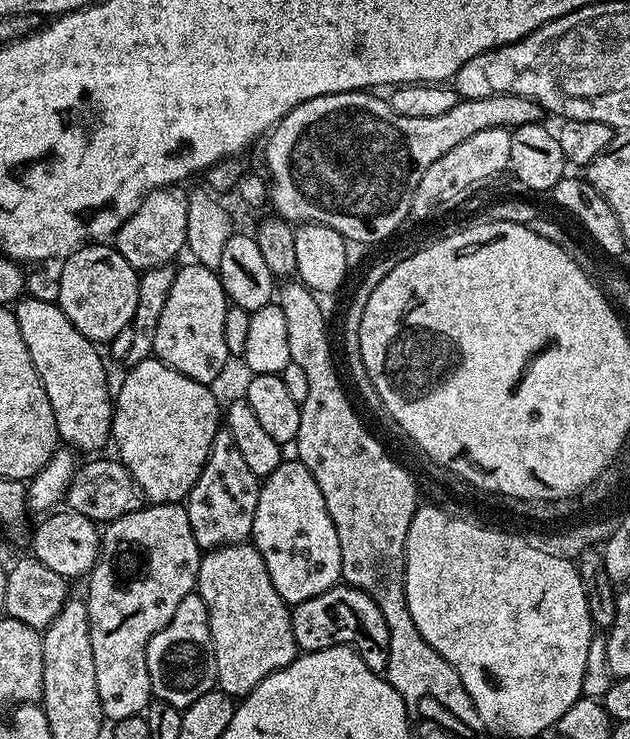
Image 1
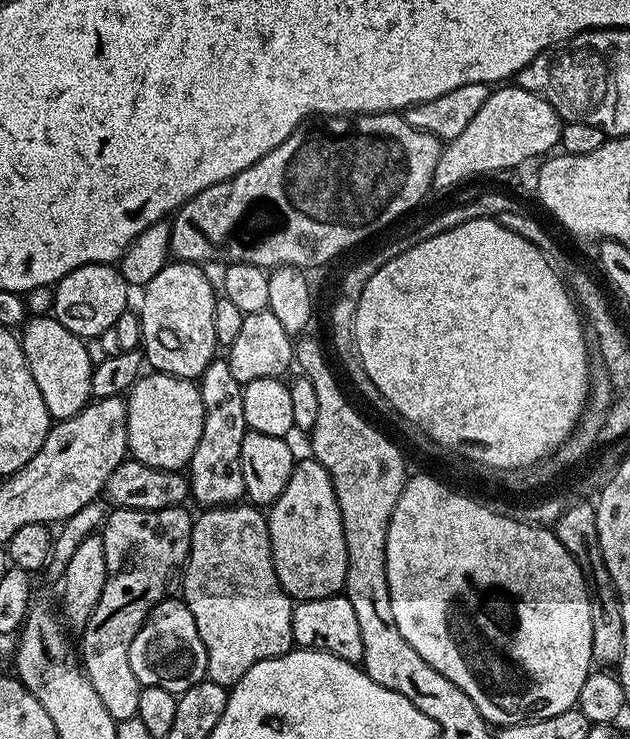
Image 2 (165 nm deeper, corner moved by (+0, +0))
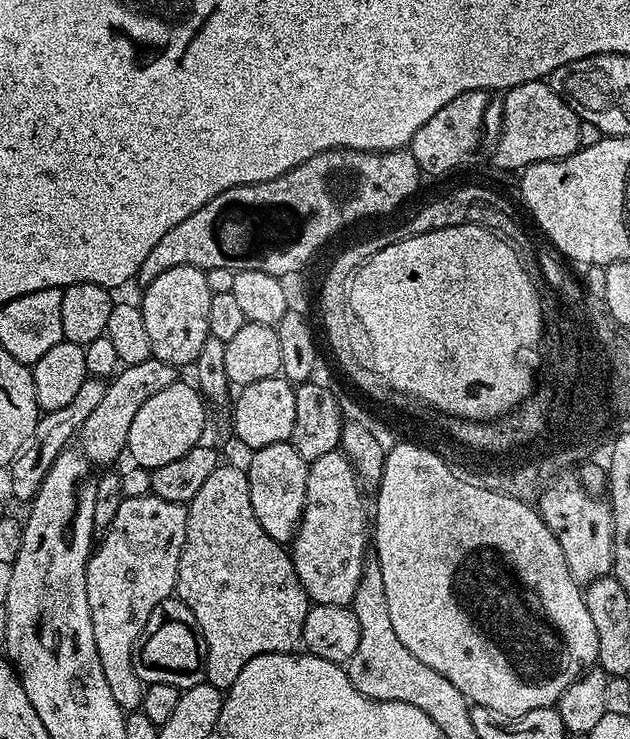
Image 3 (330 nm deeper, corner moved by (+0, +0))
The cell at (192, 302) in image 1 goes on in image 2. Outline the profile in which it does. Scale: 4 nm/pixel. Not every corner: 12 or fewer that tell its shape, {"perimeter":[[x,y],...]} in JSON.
{"perimeter":[[168,262],[142,288],[149,369],[195,381],[217,355],[217,289]]}

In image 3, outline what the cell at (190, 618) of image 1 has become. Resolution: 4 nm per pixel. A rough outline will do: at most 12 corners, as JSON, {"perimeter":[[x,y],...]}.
{"perimeter":[[178,598],[146,618],[134,670],[145,685],[205,683],[198,618]]}

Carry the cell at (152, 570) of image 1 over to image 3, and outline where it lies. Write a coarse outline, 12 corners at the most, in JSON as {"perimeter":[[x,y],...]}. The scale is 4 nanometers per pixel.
{"perimeter":[[124,498],[88,557],[98,662],[126,714],[136,643],[175,593],[188,509]]}

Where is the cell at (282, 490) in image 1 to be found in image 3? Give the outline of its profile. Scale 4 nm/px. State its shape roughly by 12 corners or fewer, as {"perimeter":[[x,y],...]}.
{"perimeter":[[343,451],[309,463],[290,541],[312,604],[348,606],[370,512]]}

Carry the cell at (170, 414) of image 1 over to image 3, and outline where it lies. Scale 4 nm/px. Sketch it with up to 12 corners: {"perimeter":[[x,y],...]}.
{"perimeter":[[191,383],[138,409],[127,455],[149,470],[204,437],[206,401]]}

